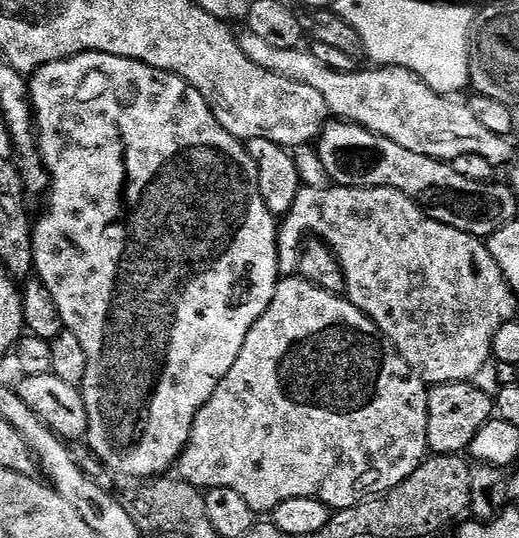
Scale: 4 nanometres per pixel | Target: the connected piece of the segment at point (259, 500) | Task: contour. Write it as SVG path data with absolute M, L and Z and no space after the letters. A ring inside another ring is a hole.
M300 275L281 277L271 299L271 307L267 307L267 311L263 311L263 315L251 327L247 343L243 343L243 351L239 351L239 359L235 359L235 367L227 371L215 395L211 395L211 399L199 411L189 442L185 444L175 466L175 473L180 480L202 491L230 489L243 495L243 499L247 499L247 507L251 507L257 515L272 514L273 509L279 507L279 503L287 503L287 499L319 499L333 511L355 507L360 501L390 493L423 464L430 452L427 443L428 402L429 389L426 382L409 368L396 349L387 347L370 317L357 310L344 296L320 289Z

